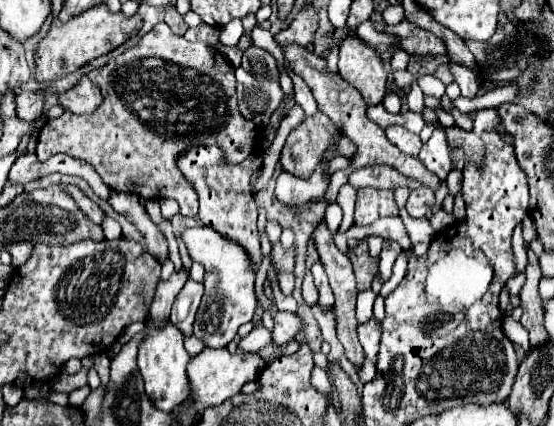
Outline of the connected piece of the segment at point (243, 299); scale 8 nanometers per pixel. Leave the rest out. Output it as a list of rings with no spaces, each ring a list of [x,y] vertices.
[[[209,226],[185,230],[183,242],[189,250],[191,260],[205,266],[205,280],[203,280],[205,294],[197,310],[193,334],[199,340],[203,340],[207,348],[225,348],[237,336],[237,328],[245,322],[251,322],[257,310],[257,298],[253,292],[255,284],[253,262],[241,244],[217,234]]]

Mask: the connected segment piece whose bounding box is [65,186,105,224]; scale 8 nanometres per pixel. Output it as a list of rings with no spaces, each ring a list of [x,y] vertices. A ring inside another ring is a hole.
[[[65,186],[65,192],[67,194],[71,194],[73,198],[75,198],[75,202],[77,202],[77,206],[83,210],[83,214],[85,216],[89,216],[95,224],[101,224],[103,220],[105,220],[105,212],[93,202],[93,200],[89,200],[77,186]]]

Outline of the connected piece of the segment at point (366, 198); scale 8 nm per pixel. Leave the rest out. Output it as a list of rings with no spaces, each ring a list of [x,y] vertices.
[[[361,188],[357,190],[355,202],[355,224],[373,224],[377,218],[399,214],[399,208],[393,200],[391,190],[375,190],[375,188]]]

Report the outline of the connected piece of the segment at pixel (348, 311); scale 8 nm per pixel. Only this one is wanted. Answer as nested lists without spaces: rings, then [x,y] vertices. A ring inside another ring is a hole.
[[[323,220],[317,222],[315,230],[313,230],[313,242],[317,246],[317,254],[319,254],[319,260],[329,276],[329,284],[331,284],[331,290],[335,294],[335,306],[333,306],[333,314],[335,314],[335,328],[337,328],[337,338],[339,342],[343,344],[345,348],[345,354],[347,358],[353,362],[353,364],[359,364],[365,354],[361,350],[361,344],[357,342],[357,320],[355,320],[355,298],[357,298],[357,288],[355,288],[355,276],[353,276],[353,268],[351,268],[351,262],[349,258],[335,246],[331,232],[327,228]]]

